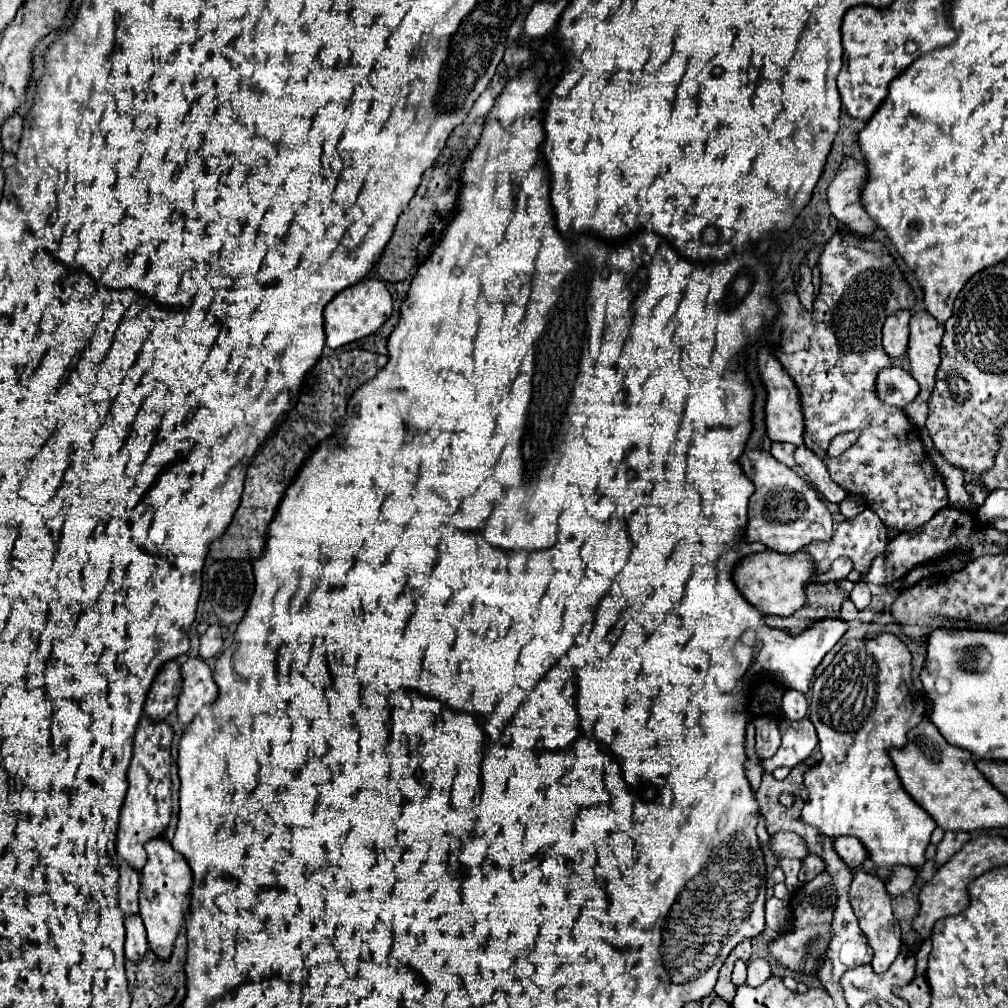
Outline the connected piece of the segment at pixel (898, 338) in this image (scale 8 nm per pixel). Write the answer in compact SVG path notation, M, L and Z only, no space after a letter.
M902 310L898 314L888 316L888 320L884 324L884 330L882 330L882 340L884 340L884 350L890 356L902 356L906 352L908 320L910 320L908 310Z

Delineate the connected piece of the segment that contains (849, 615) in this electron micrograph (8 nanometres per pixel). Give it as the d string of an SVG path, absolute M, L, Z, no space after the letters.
M846 596L846 600L842 602L842 610L840 610L840 618L844 618L844 620L856 620L856 614L858 614L858 610L856 610L856 606L854 606L854 602L850 600L850 596Z

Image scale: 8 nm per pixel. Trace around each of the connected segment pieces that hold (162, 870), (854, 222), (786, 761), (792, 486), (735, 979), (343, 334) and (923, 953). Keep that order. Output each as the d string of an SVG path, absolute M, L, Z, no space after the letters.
M158 836L154 840L146 842L146 852L148 860L140 872L140 916L146 926L150 950L158 958L168 958L174 940L180 930L180 922L184 920L184 912L188 910L188 892L192 886L192 872L188 862L172 848L172 844L164 838Z
M846 158L840 164L840 170L826 192L832 214L844 226L848 226L852 232L860 236L866 236L876 230L876 224L868 218L868 214L860 206L860 186L864 178L866 178L864 162Z
M782 718L780 732L782 732L782 744L772 758L762 762L764 774L772 774L780 766L786 766L786 768L798 766L802 760L806 760L810 756L810 752L818 744L816 730L808 718L802 718L796 722Z
M746 450L738 462L756 486L748 504L748 524L744 530L746 542L762 542L770 550L794 554L812 540L832 538L832 514L808 480L800 478L792 468L778 462L766 450Z
M742 960L736 961L733 973L732 973L732 983L736 988L744 986L746 984L747 975L747 965Z
M364 278L362 282L342 290L334 300L328 302L324 308L324 330L326 330L326 344L330 348L340 348L348 342L360 340L364 336L374 334L392 314L392 296L382 280L378 278Z
M926 938L922 942L922 946L918 948L916 952L916 960L918 960L918 968L916 968L916 974L922 974L926 970L926 964L928 964L928 956L930 956L930 948L932 948L931 938Z

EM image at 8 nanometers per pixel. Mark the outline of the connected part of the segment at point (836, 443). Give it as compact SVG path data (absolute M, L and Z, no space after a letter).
M856 430L845 434L840 434L834 437L834 439L830 443L830 446L827 452L827 457L837 457L840 454L842 454L842 452L844 452L854 442L856 442L859 435L860 435L860 432Z

